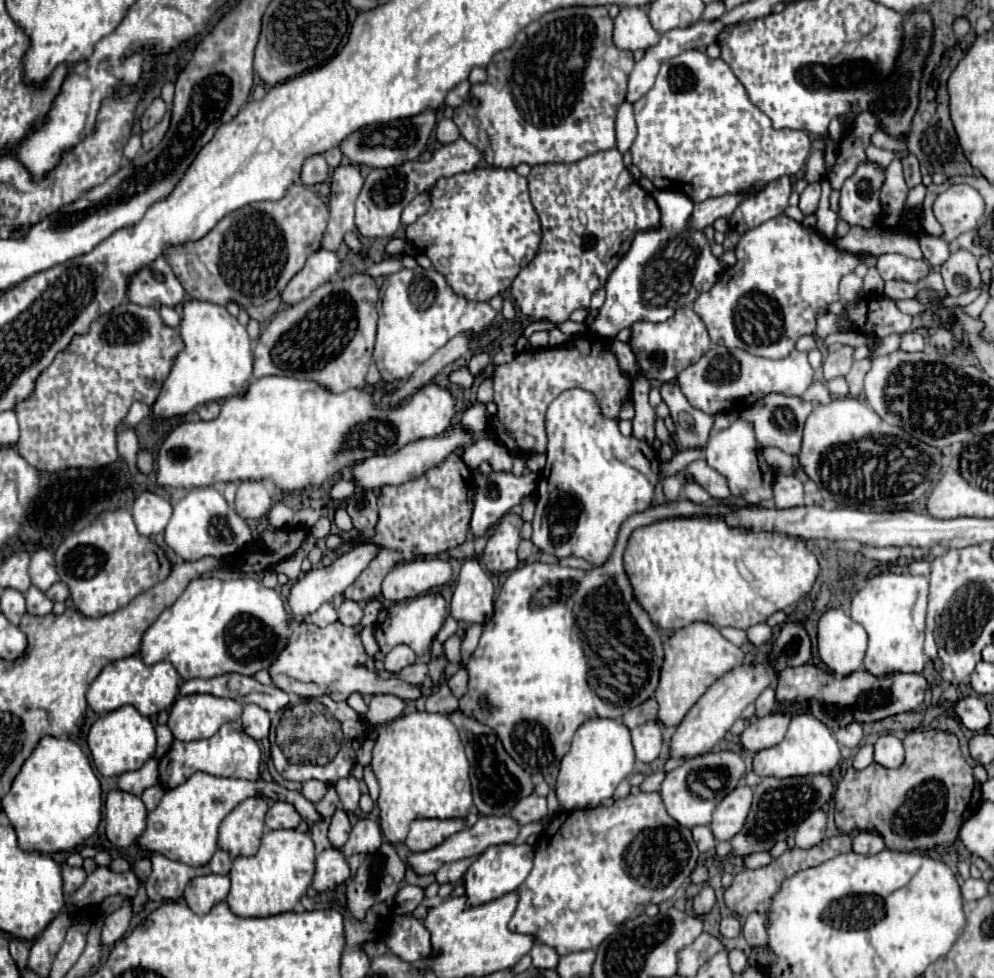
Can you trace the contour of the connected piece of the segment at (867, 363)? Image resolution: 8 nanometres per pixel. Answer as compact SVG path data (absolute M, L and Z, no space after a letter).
M861 359L861 361L853 363L851 371L845 377L847 385L849 385L849 395L851 397L857 397L863 391L863 379L865 379L869 369L871 369L871 359Z

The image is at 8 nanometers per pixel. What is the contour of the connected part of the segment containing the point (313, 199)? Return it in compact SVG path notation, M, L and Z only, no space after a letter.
M293 183L283 199L245 205L225 215L203 239L167 245L163 257L191 299L217 305L227 305L229 301L241 307L263 305L285 289L311 253L321 249L327 219L329 209L313 193L313 187Z

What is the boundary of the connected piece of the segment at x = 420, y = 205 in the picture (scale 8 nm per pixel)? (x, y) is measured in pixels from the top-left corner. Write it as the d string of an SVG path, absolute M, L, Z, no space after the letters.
M429 189L429 191L425 191L425 193L421 193L421 195L417 195L417 197L407 205L407 209L405 209L405 211L403 211L403 215L401 215L401 223L409 225L409 223L413 223L419 215L427 213L427 209L431 207L429 193L431 193L431 189Z

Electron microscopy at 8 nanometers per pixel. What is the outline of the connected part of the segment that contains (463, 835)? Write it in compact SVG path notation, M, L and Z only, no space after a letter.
M481 815L477 819L477 823L471 827L471 829L465 829L465 831L459 831L455 833L453 837L445 839L439 847L435 849L429 849L429 851L423 851L423 853L409 853L407 855L407 863L413 865L413 869L419 873L419 875L429 875L429 873L435 873L441 865L445 863L451 863L451 861L459 861L459 859L467 859L467 857L477 857L481 851L485 851L487 847L491 845L501 845L501 843L511 843L517 839L517 823L515 819L511 819L509 815L503 815L503 817L495 817L495 815Z

